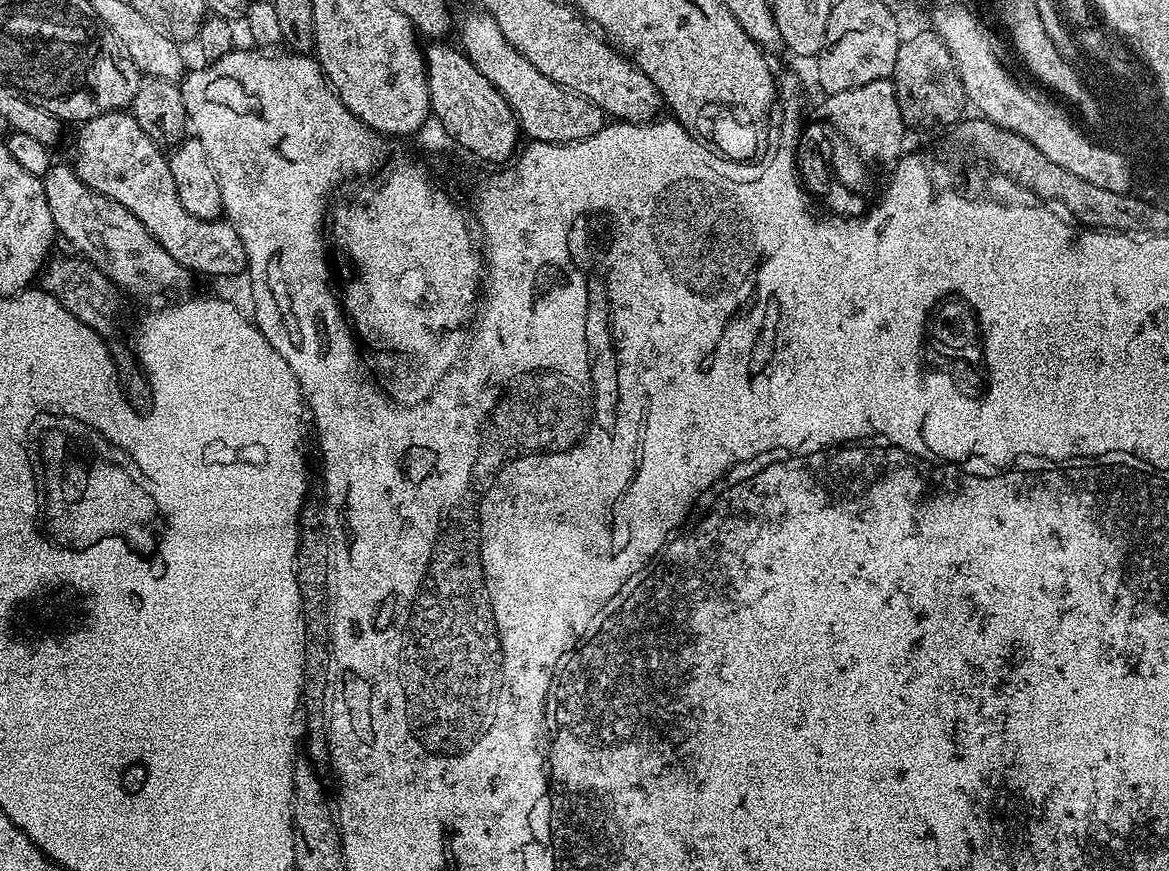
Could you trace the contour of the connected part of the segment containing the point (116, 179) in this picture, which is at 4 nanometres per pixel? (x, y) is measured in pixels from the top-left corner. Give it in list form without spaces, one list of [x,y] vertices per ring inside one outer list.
[[[121,110],[107,112],[93,120],[85,120],[79,125],[80,133],[76,136],[76,160],[74,167],[76,177],[86,186],[90,186],[98,194],[126,206],[142,226],[146,226],[148,233],[160,243],[183,268],[189,273],[200,276],[236,276],[248,267],[246,250],[242,246],[242,238],[238,238],[238,230],[229,224],[227,219],[203,220],[194,218],[182,206],[182,198],[178,198],[178,190],[174,186],[174,174],[168,165],[168,156],[159,144],[152,141],[150,135],[138,126],[131,111]]]

